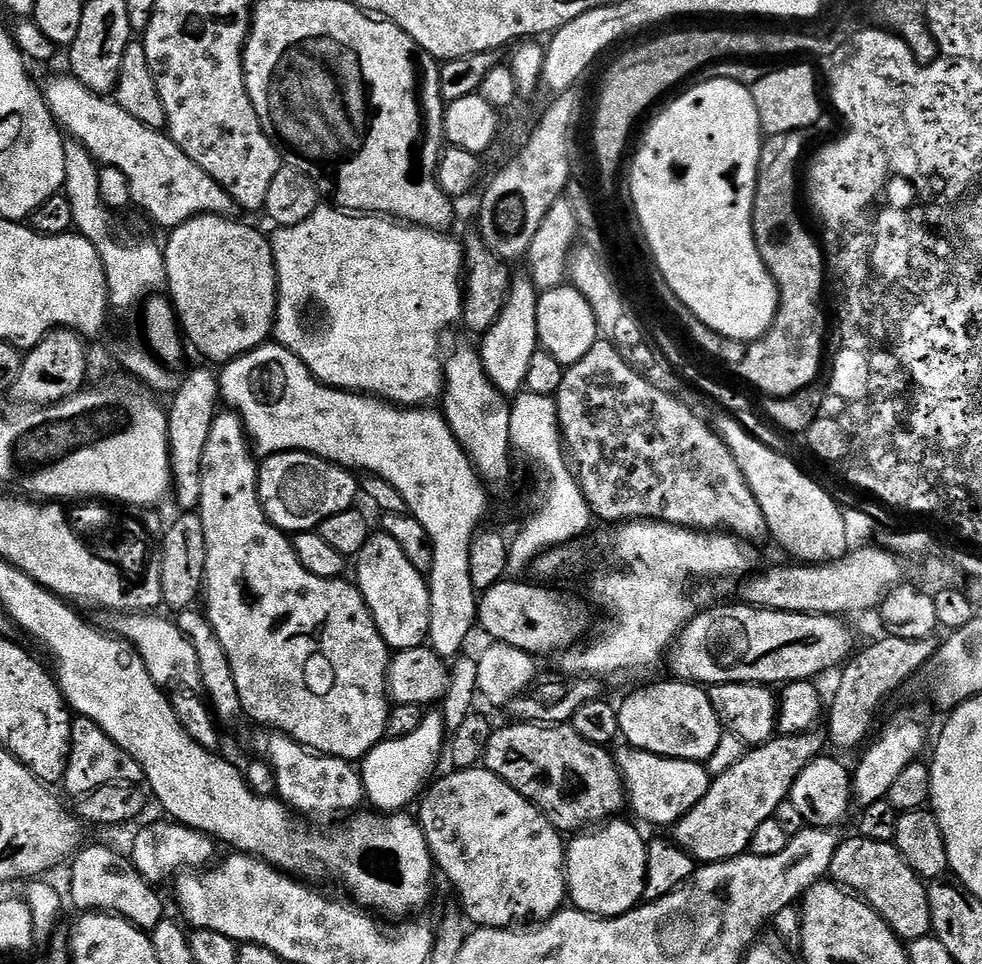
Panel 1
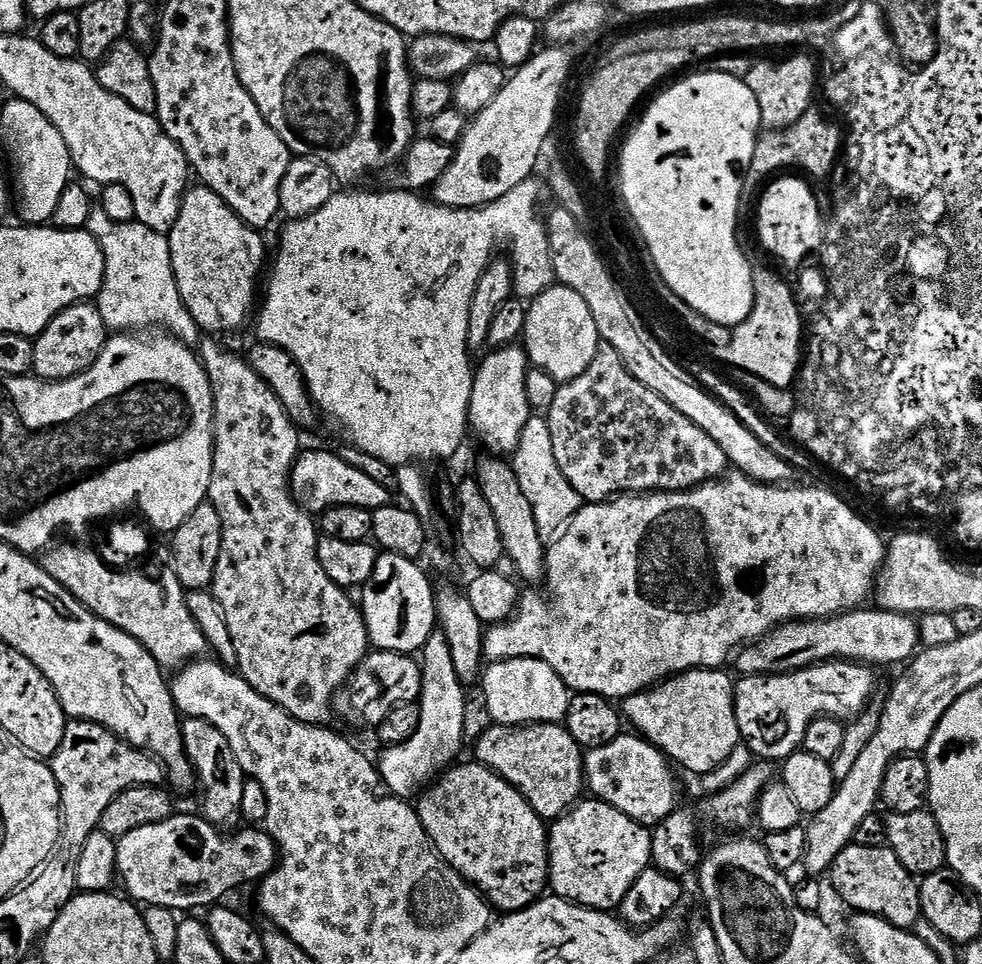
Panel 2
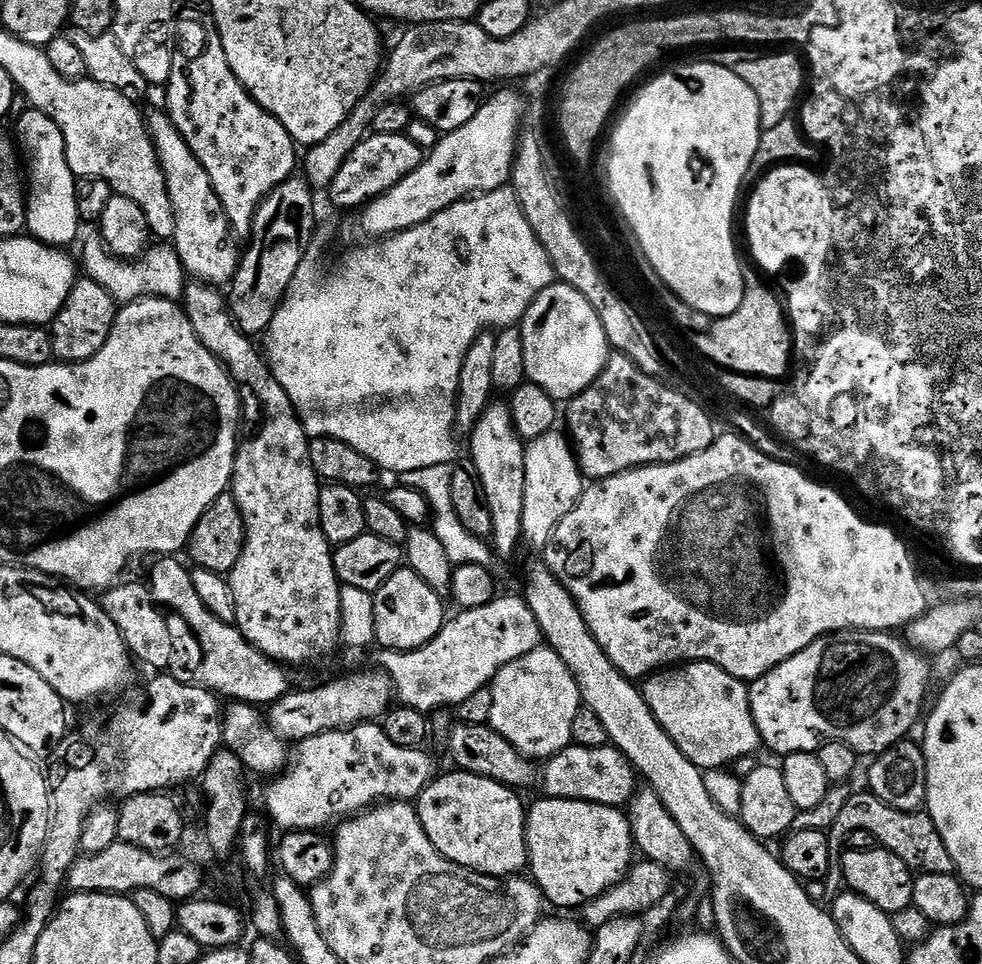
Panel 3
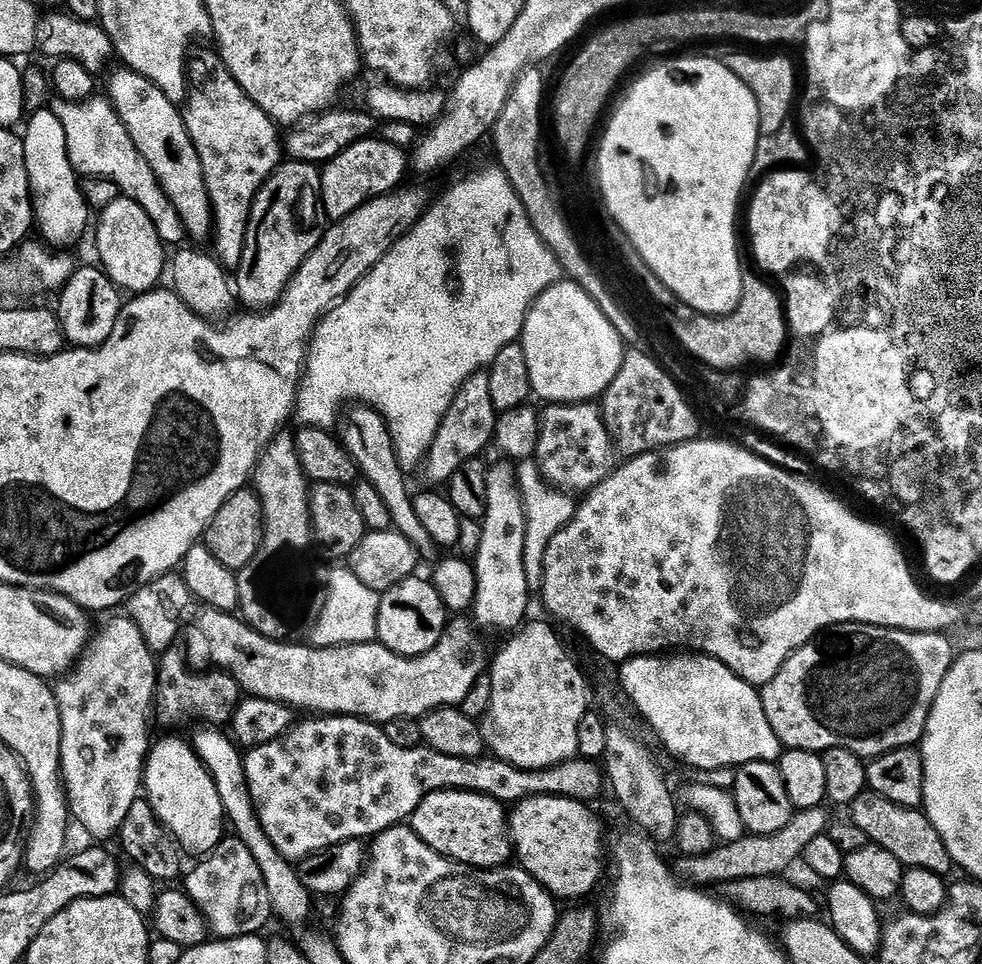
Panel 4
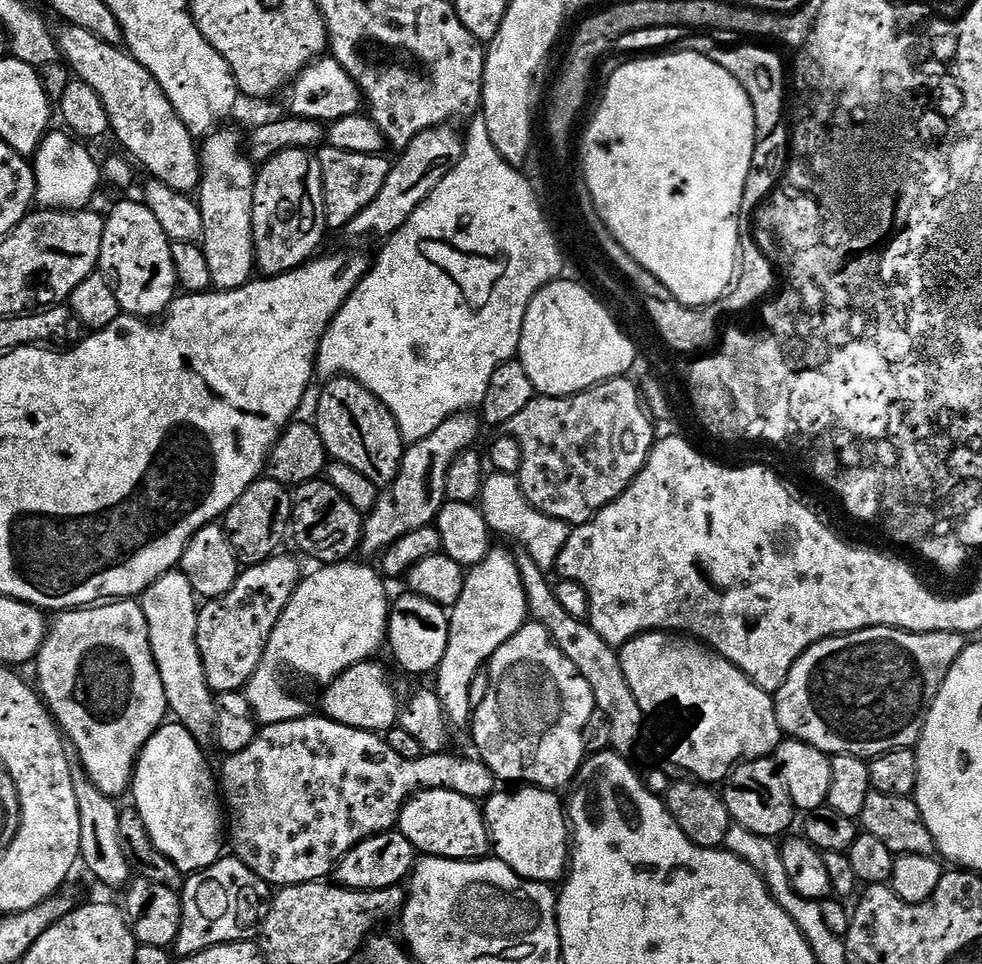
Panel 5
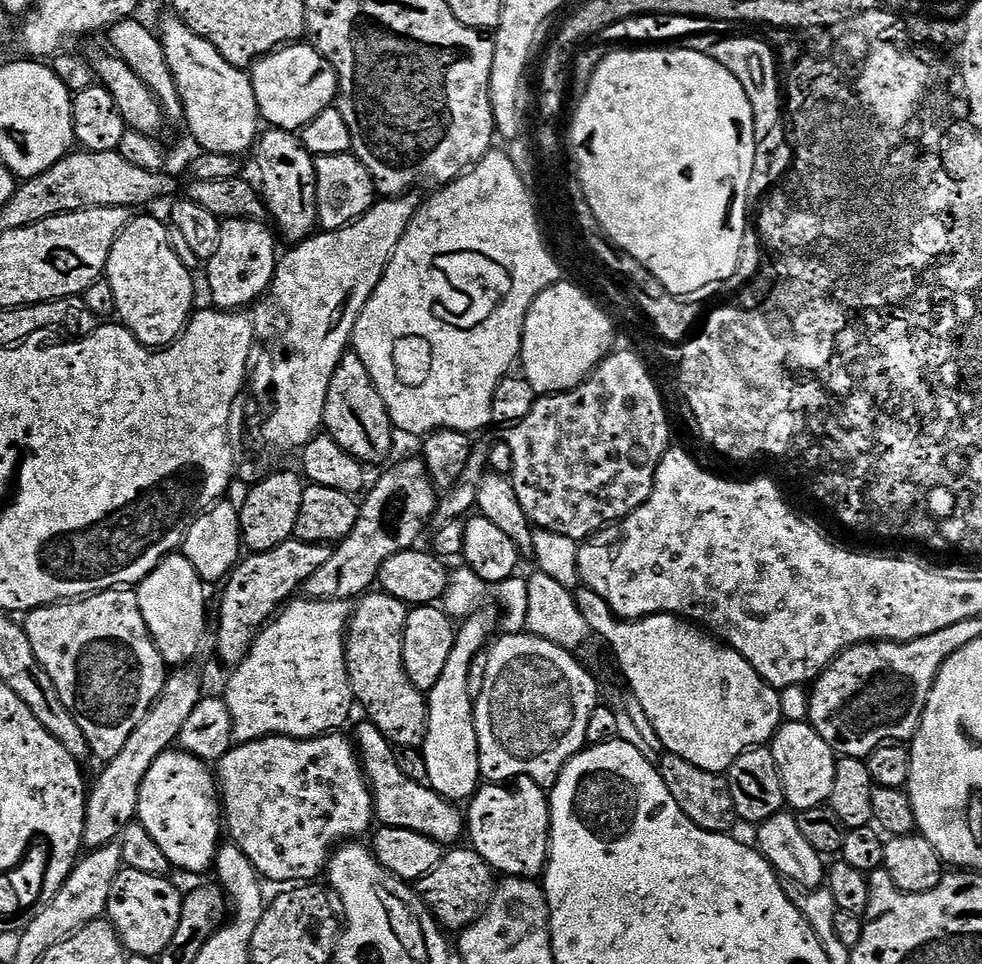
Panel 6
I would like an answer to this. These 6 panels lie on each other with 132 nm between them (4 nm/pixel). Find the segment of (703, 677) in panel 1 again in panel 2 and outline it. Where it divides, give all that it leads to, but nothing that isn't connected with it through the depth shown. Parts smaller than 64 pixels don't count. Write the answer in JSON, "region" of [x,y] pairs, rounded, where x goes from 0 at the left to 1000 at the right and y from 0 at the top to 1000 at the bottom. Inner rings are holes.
{"region":[[[884,629],[879,633],[869,633],[838,643],[799,645],[787,651],[775,664],[753,673],[748,685],[751,684],[749,693],[754,696],[755,702],[784,701],[799,697],[814,697],[817,693],[826,693],[828,689],[840,687],[879,687],[885,691],[893,691],[892,689],[921,691],[934,679],[937,671],[937,649],[928,638],[919,635],[901,635],[895,629]]]}

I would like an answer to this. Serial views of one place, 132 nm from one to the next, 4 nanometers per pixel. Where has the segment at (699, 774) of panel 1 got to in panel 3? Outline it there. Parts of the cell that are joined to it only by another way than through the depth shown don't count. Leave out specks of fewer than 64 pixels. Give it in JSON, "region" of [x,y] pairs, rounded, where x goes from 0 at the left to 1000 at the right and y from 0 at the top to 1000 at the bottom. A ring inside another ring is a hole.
{"region":[[[588,772],[573,776],[552,797],[555,827],[563,830],[596,830],[622,838],[638,835],[650,817],[650,805],[644,793],[625,775],[594,776]]]}

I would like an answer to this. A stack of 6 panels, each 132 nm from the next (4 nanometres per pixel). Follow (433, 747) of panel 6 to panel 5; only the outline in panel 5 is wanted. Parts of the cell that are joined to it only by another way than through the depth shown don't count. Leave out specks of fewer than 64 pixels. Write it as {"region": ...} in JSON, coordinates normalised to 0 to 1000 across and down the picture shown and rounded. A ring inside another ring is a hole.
{"region":[[[509,566],[502,567],[501,572],[495,575],[495,579],[491,579],[491,583],[476,590],[470,608],[470,620],[466,620],[464,628],[458,632],[454,678],[442,698],[444,704],[442,717],[461,756],[468,755],[471,751],[474,754],[483,738],[483,731],[479,728],[479,707],[483,707],[483,699],[487,699],[496,690],[507,674],[507,670],[515,667],[538,642],[536,612],[533,611],[532,600],[529,598],[522,574]]]}

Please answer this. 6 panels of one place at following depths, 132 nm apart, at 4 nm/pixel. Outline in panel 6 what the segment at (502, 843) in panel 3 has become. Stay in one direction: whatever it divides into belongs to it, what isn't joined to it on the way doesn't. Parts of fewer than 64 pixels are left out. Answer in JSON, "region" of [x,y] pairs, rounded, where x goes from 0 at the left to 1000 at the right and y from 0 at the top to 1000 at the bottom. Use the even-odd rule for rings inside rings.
{"region":[[[390,775],[377,781],[375,788],[373,784],[373,804],[379,818],[379,833],[383,836],[382,850],[392,859],[422,861],[450,878],[463,877],[463,871],[475,863],[474,843],[469,839],[467,842],[461,831],[447,826],[435,812],[413,807],[403,789],[404,781],[398,775]]]}

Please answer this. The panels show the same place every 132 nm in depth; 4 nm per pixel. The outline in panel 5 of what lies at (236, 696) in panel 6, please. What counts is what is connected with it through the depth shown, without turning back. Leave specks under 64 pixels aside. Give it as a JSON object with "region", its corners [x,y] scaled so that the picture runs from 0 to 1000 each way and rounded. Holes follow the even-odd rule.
{"region":[[[347,583],[344,585],[331,585],[323,588],[323,593],[318,593],[307,601],[305,606],[299,612],[299,616],[295,620],[293,628],[287,633],[287,637],[283,641],[283,645],[279,649],[279,658],[275,658],[275,666],[271,670],[269,675],[269,685],[263,691],[263,695],[259,695],[259,699],[255,703],[255,707],[246,716],[251,725],[253,725],[253,731],[257,734],[257,741],[261,745],[262,752],[268,753],[271,751],[282,751],[283,749],[299,749],[305,747],[310,743],[315,742],[316,734],[313,734],[310,730],[301,730],[299,723],[293,719],[293,714],[289,711],[289,692],[293,692],[295,696],[302,697],[305,701],[311,701],[314,705],[323,705],[326,712],[333,712],[338,709],[339,704],[351,697],[356,691],[362,689],[370,689],[378,686],[379,680],[387,671],[392,671],[393,661],[395,658],[395,637],[397,634],[397,617],[391,611],[391,605],[393,605],[392,599],[388,596],[382,588],[379,589],[375,585],[358,585],[359,583]]]}

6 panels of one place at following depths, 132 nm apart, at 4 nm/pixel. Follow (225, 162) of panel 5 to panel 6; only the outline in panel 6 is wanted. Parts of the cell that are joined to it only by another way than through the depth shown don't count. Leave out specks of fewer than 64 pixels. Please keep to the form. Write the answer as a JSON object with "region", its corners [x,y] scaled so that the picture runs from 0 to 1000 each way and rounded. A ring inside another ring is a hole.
{"region":[[[229,227],[225,231],[222,259],[210,271],[212,299],[219,318],[248,322],[252,315],[259,314],[268,303],[270,306],[276,300],[283,269],[280,248],[278,238],[263,228]]]}

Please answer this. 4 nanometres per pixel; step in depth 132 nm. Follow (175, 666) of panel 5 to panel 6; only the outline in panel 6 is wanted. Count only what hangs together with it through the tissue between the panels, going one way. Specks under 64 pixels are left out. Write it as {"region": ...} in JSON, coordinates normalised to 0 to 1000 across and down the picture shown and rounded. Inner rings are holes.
{"region":[[[176,575],[164,581],[163,585],[150,600],[143,603],[137,611],[141,629],[145,633],[145,641],[149,645],[149,654],[155,660],[157,670],[163,676],[163,682],[171,691],[191,691],[204,676],[204,663],[208,660],[208,642],[212,639],[212,622],[208,619],[210,607],[204,601],[202,591],[193,587],[186,575]]]}

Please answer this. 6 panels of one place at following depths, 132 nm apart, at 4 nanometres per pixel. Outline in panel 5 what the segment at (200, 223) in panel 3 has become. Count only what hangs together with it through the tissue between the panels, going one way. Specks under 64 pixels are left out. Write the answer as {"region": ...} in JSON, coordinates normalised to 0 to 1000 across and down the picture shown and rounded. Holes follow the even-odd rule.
{"region":[[[74,25],[62,28],[62,30],[62,33],[59,33],[59,49],[62,59],[80,83],[88,85],[88,89],[96,89],[96,93],[100,93],[100,102],[104,102],[104,110],[108,110],[113,140],[115,142],[118,140],[119,147],[127,154],[125,157],[144,175],[147,173],[152,178],[150,182],[154,186],[164,187],[166,191],[173,193],[178,199],[199,200],[203,196],[206,182],[202,149],[185,127],[185,122],[181,122],[181,118],[177,114],[173,102],[169,102],[165,89],[161,89],[159,82],[125,49],[110,46],[104,39],[92,35],[92,31],[84,31]]]}

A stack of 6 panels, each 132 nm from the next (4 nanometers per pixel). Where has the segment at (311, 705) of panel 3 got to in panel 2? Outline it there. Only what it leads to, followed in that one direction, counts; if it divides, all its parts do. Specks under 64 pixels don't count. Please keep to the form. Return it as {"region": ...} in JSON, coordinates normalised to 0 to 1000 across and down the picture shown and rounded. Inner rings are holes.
{"region":[[[376,675],[352,711],[354,739],[376,753],[388,751],[397,737],[425,729],[431,711],[432,698],[427,684],[409,676]]]}

